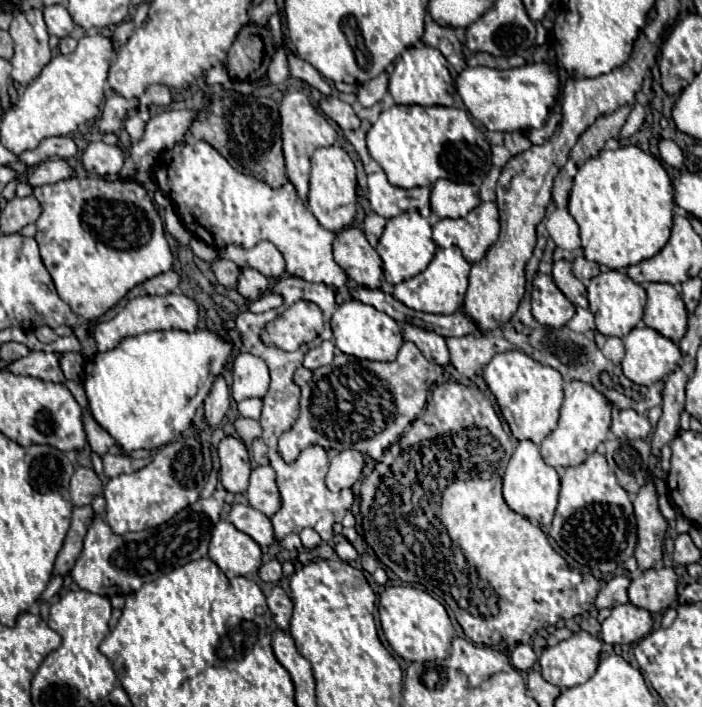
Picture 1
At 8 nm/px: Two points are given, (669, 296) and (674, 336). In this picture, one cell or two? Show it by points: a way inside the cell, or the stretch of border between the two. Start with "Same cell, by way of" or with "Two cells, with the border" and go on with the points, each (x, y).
Same cell, by way of (678, 333)

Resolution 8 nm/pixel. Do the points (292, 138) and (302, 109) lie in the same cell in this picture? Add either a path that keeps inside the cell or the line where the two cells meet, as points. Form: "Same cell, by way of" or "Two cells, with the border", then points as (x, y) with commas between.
Same cell, by way of (301, 136)

